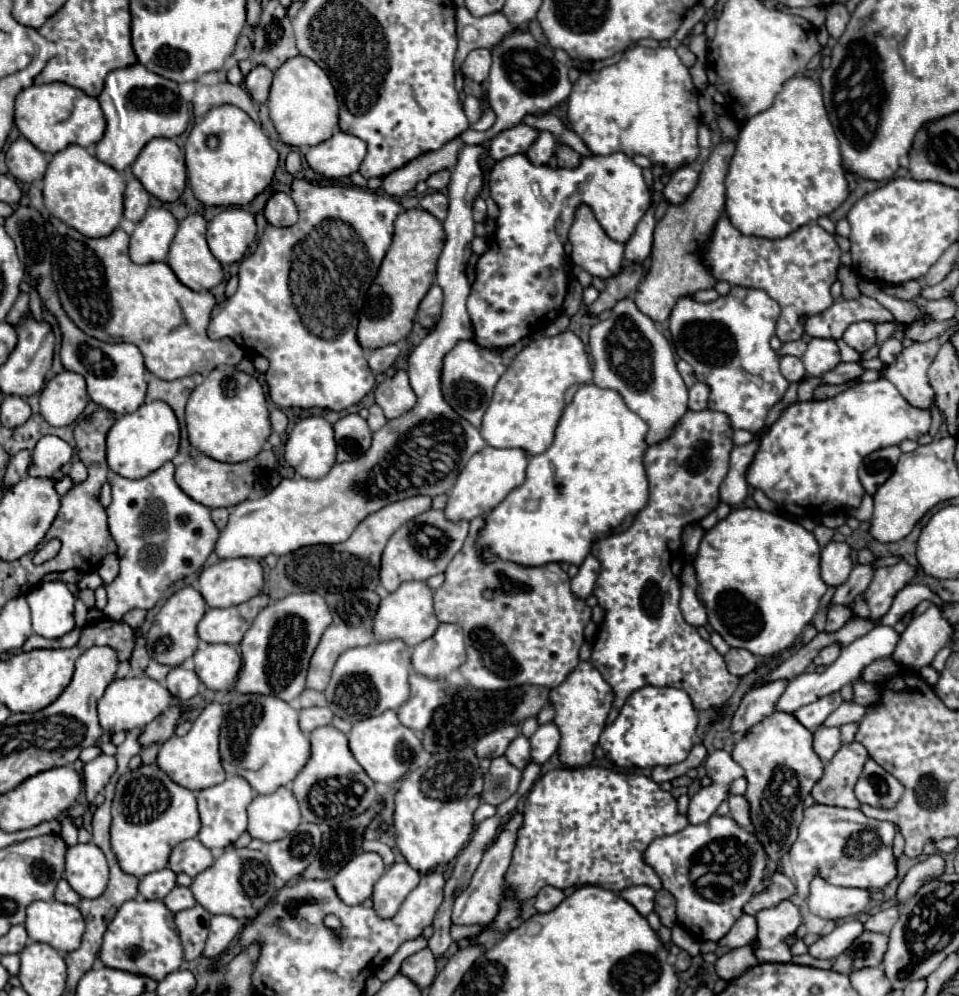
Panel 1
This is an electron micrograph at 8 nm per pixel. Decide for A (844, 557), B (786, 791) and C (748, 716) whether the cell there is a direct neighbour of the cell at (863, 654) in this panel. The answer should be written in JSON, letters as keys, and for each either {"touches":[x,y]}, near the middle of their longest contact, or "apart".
{"A":"apart","B":{"touches":[784,711]},"C":{"touches":[780,695]}}

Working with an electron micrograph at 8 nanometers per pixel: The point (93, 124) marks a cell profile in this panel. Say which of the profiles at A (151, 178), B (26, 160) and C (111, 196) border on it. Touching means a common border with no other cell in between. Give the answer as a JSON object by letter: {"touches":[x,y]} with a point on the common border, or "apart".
{"A":"apart","B":{"touches":[35,146]},"C":{"touches":[69,145]}}

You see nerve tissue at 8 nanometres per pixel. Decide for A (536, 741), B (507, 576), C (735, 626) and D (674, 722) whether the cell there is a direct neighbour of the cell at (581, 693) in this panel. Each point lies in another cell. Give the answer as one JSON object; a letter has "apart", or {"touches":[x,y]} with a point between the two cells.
{"A":{"touches":[559,734]},"B":{"touches":[566,677]},"C":"apart","D":{"touches":[600,735]}}

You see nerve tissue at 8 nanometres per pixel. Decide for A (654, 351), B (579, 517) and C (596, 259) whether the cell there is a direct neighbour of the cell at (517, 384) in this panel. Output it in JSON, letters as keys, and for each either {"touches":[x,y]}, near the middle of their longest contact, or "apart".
{"A":{"touches":[589,354]},"B":{"touches":[553,432]},"C":"apart"}

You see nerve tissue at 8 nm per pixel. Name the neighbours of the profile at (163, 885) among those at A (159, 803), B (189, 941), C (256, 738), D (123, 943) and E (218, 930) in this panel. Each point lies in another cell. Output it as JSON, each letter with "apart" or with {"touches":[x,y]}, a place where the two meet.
{"A":{"touches":[153,871]},"B":"apart","C":"apart","D":{"touches":[149,899]},"E":"apart"}

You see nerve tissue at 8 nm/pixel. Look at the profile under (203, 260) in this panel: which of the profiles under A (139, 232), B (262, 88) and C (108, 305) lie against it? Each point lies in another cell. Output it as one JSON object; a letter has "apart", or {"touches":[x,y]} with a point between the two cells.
{"A":{"touches":[171,241]},"B":"apart","C":{"touches":[181,281]}}

